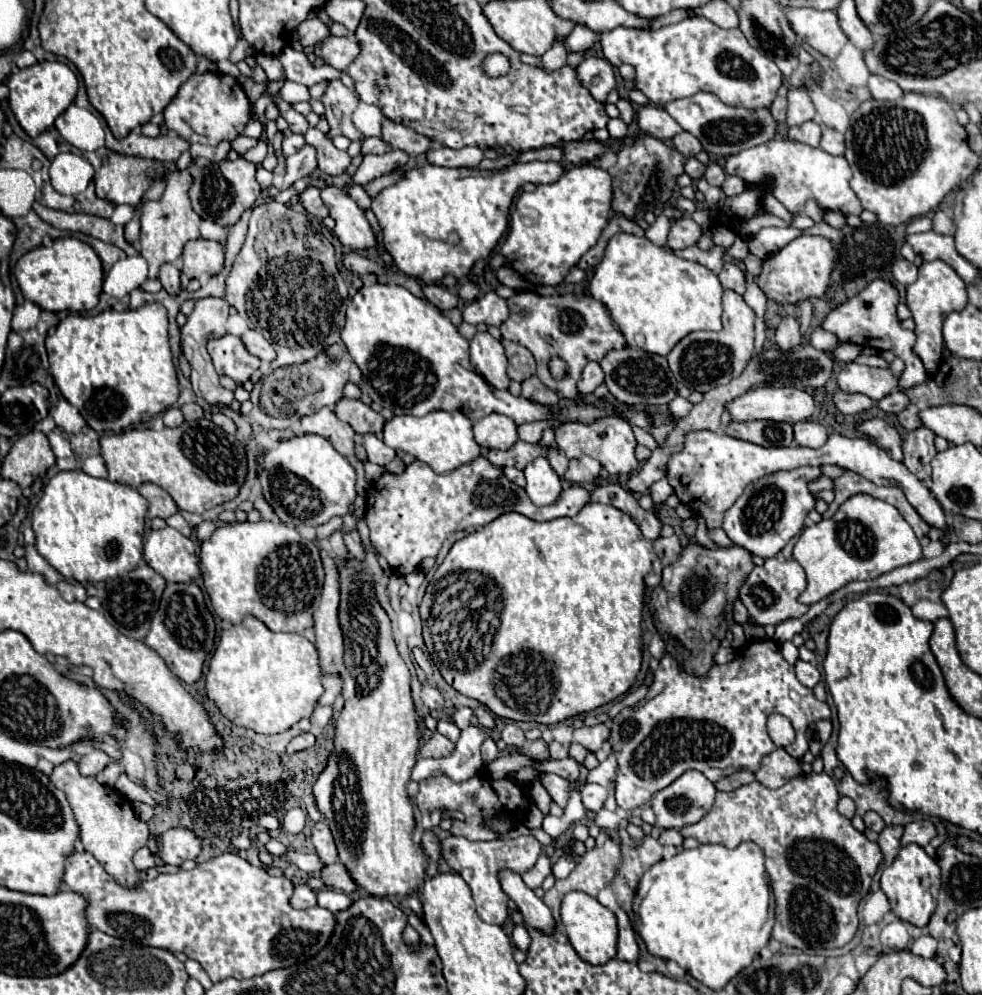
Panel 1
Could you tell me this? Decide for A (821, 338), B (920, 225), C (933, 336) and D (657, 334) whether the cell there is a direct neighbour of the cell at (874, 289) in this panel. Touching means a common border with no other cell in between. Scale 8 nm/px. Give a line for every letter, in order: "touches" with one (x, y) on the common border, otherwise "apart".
A: touches (829, 332)
B: apart
C: touches (917, 354)
D: apart

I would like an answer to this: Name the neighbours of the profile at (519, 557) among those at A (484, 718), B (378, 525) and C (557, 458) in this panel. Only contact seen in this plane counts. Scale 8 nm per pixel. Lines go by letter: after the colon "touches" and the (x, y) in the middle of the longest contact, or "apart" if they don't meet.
A: touches (490, 711)
B: touches (529, 518)
C: apart

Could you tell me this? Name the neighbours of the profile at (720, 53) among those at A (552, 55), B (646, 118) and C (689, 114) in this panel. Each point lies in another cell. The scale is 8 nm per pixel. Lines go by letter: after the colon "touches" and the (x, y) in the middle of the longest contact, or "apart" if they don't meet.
A: touches (566, 44)
B: touches (654, 105)
C: touches (717, 98)

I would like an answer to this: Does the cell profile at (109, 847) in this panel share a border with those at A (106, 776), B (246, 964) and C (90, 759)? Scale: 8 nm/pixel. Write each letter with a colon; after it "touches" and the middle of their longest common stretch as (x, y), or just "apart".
A: touches (103, 784)
B: touches (111, 874)
C: touches (82, 774)

